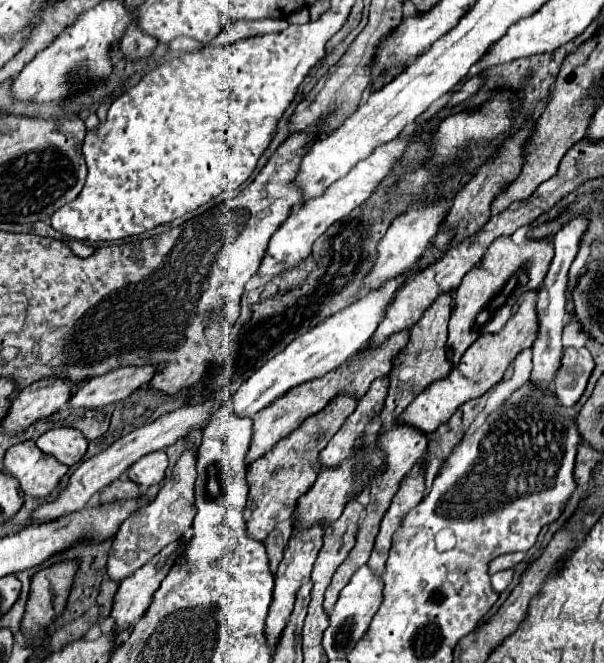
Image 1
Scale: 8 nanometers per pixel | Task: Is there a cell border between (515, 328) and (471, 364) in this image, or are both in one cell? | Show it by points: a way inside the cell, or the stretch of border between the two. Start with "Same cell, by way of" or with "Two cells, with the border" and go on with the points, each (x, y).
Same cell, by way of (496, 345)

